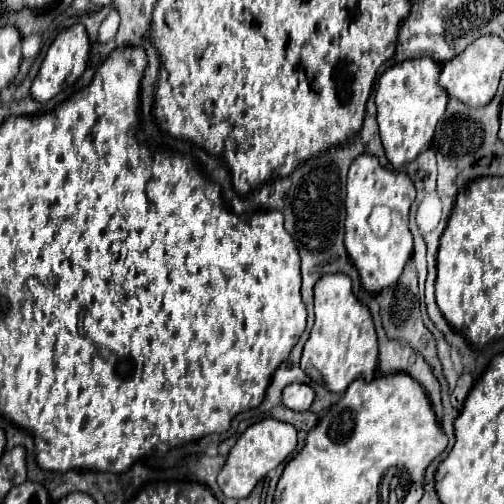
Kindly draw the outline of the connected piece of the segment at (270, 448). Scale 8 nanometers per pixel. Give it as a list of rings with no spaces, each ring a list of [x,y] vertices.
[[[265,418],[253,426],[249,426],[241,438],[235,442],[235,446],[229,450],[227,462],[223,464],[219,476],[217,476],[217,484],[219,488],[225,492],[227,498],[245,498],[251,494],[251,490],[255,488],[255,484],[267,476],[269,470],[277,468],[297,446],[297,430],[287,424],[287,422],[279,422],[275,418]]]

